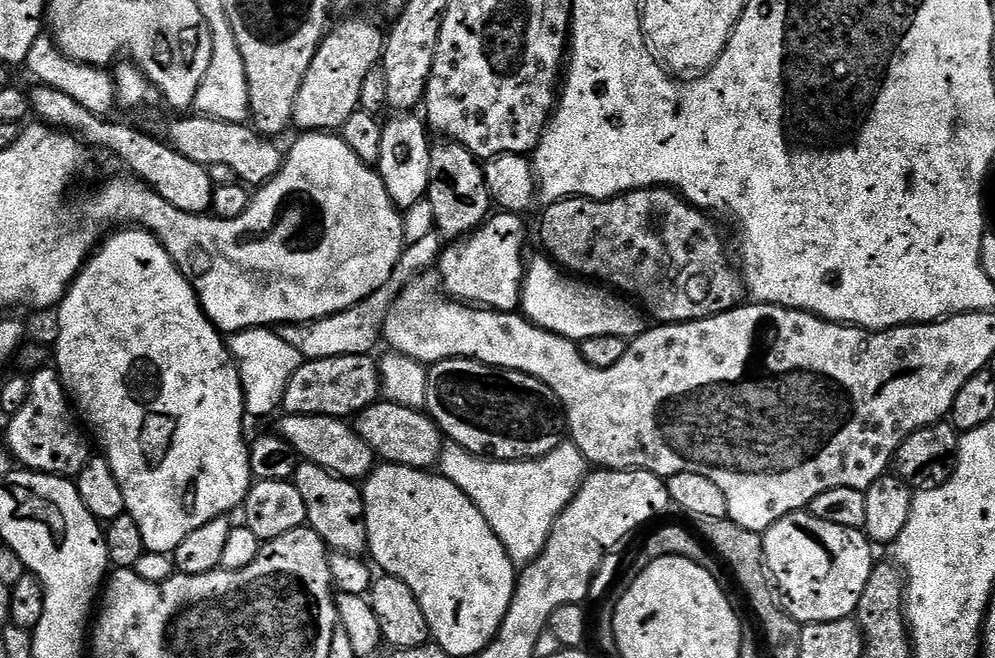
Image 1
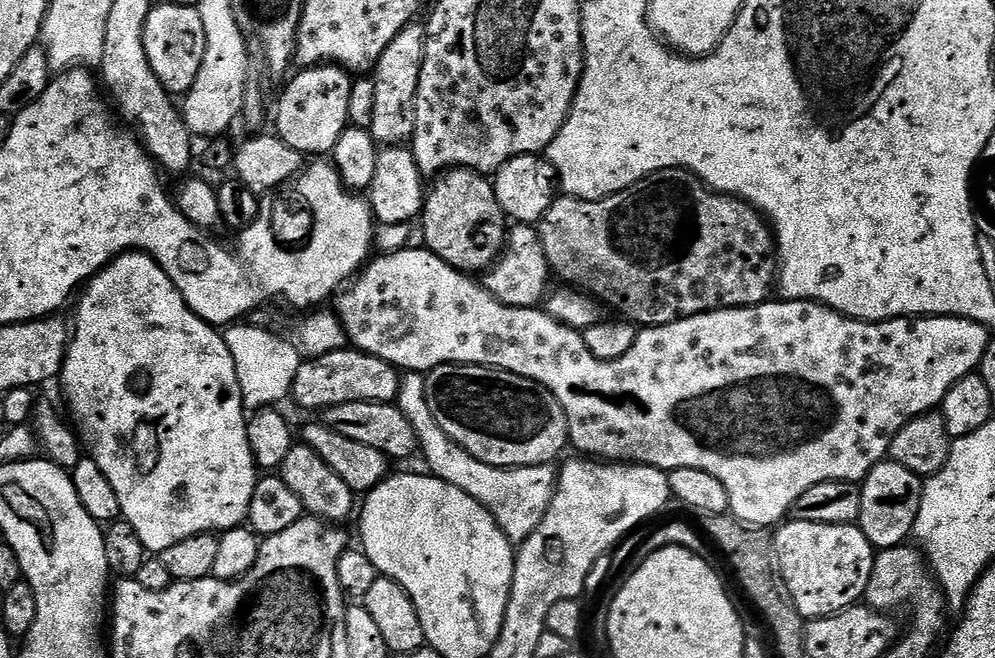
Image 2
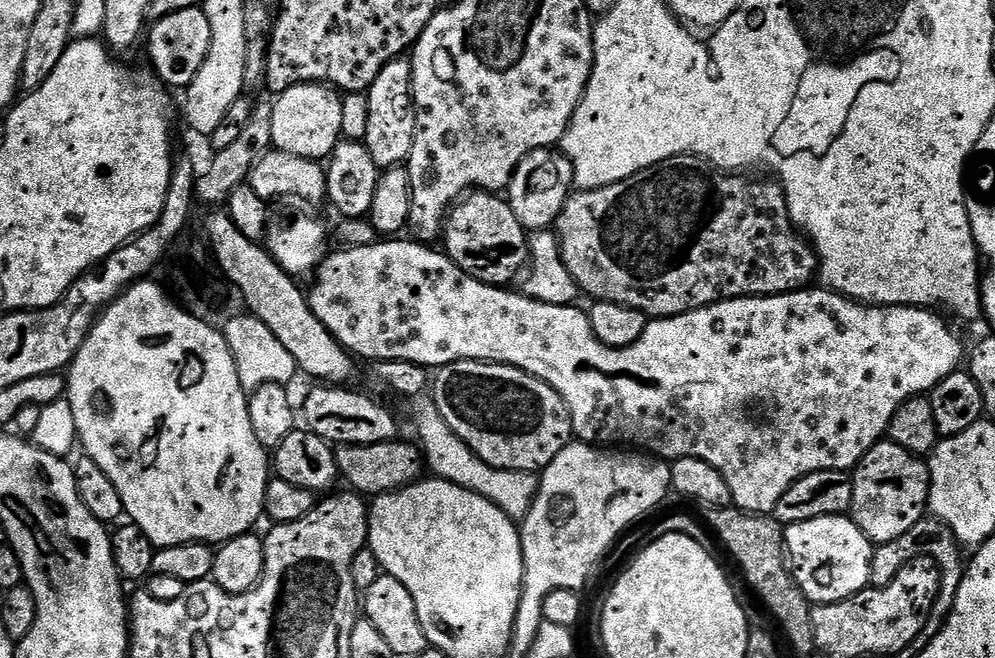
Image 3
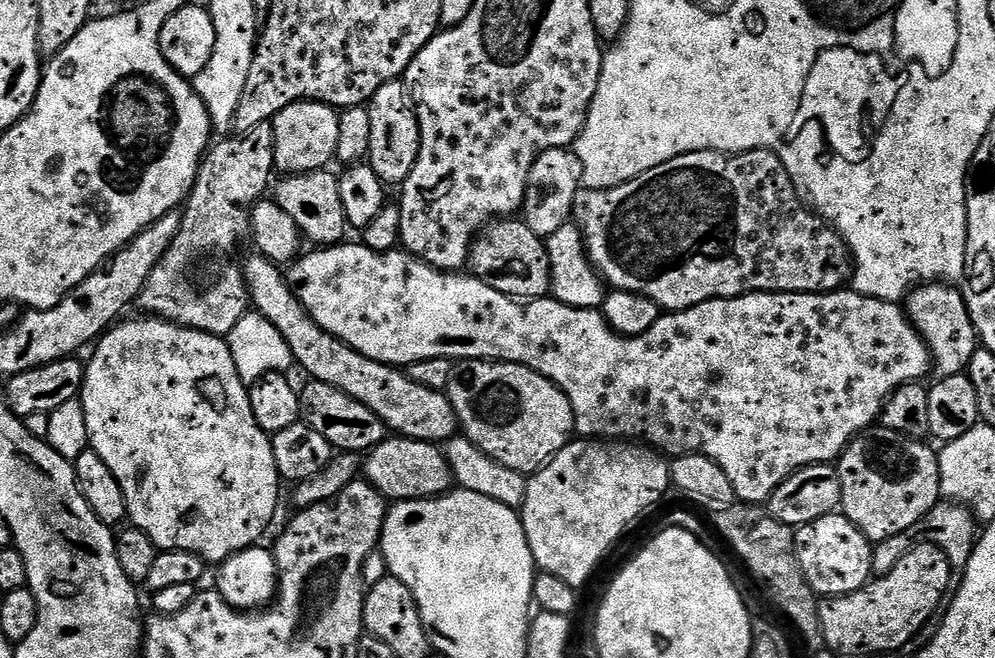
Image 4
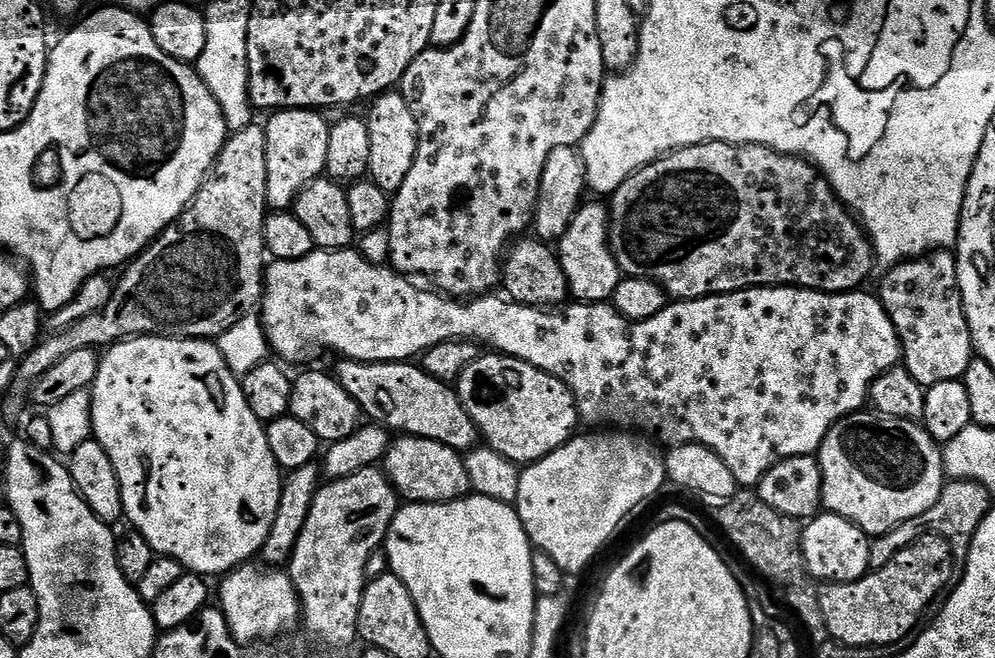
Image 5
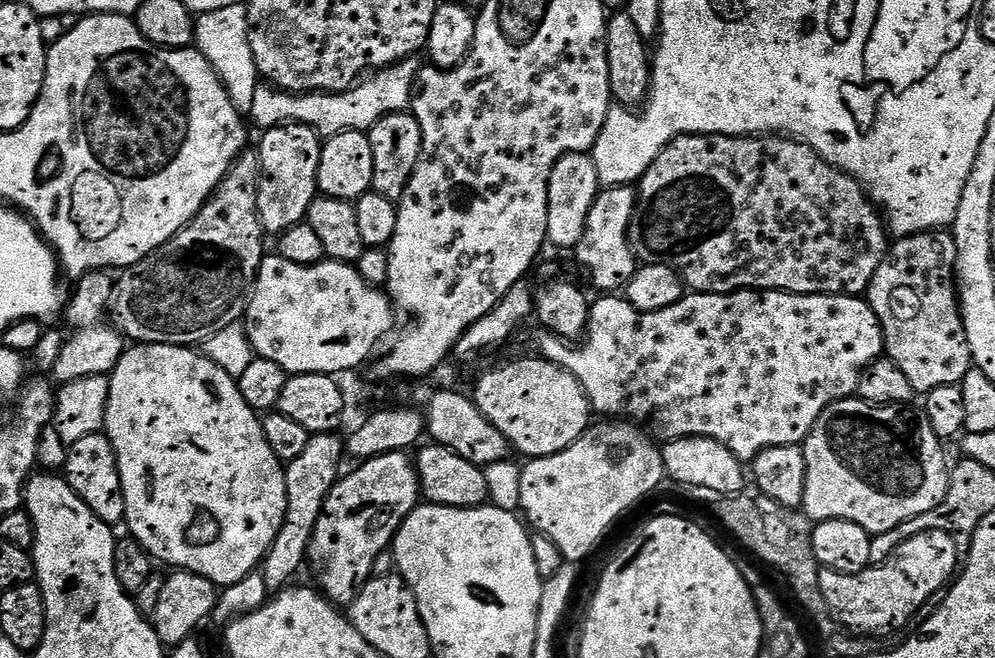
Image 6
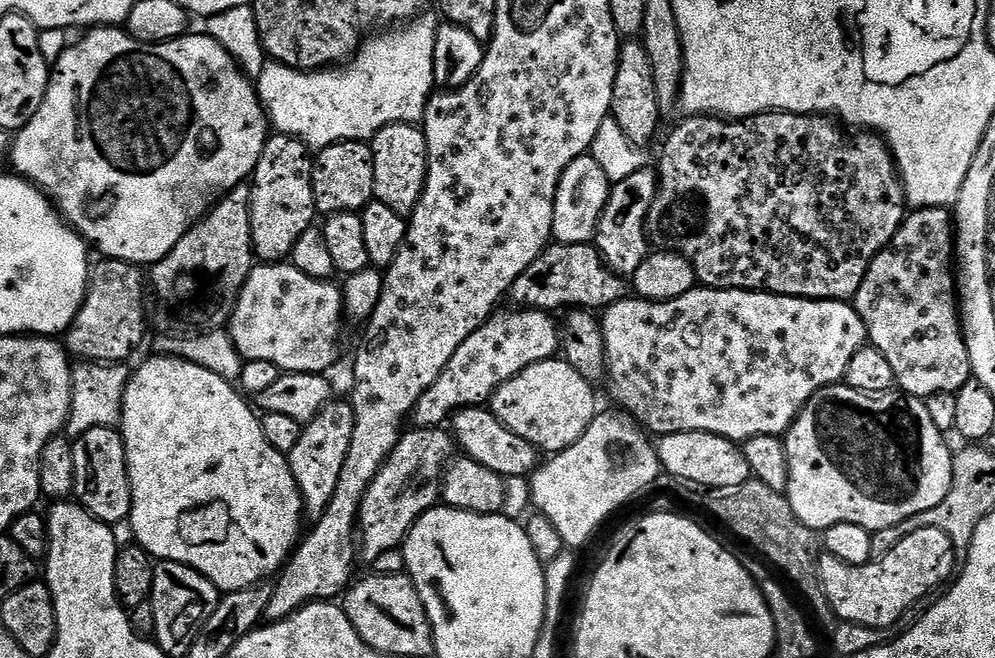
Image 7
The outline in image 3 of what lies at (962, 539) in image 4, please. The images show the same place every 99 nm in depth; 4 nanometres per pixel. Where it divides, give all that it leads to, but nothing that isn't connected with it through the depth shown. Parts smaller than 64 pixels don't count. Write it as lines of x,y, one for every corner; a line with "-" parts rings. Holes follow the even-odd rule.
935,518
919,520
913,528
906,530
906,534
902,534
902,538
894,538
894,542
886,542
873,551
871,587
890,586
890,582
894,582
894,578
911,560
930,559
940,568
940,596
936,600
934,616
940,622
947,621
948,615
955,609
956,595
964,582
966,564
965,561
964,564
960,561
960,552
962,553
962,545
943,522

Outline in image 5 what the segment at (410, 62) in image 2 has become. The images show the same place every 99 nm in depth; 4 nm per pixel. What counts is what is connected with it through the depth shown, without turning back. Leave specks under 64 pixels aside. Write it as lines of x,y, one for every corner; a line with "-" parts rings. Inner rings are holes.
389,90
373,99
370,107
372,113
366,116
370,130
370,166
368,167
372,183
386,193
395,194
406,182
410,166
416,161
416,151
420,141
418,122
406,106
406,98
399,91

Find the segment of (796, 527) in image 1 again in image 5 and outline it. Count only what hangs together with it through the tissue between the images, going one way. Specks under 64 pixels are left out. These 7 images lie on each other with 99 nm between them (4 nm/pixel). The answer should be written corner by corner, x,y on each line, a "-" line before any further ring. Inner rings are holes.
833,512
813,516
802,528
800,552
804,555
804,566
808,570
808,575
816,582
849,584
861,580
872,568
871,549
872,540
861,528

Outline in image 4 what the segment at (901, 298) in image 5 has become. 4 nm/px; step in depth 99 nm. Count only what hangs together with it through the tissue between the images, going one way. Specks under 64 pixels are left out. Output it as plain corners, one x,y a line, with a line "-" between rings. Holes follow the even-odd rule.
948,282
921,284
906,296
906,315
928,348
937,377
958,376
967,369
978,347
976,327
968,313
964,293

